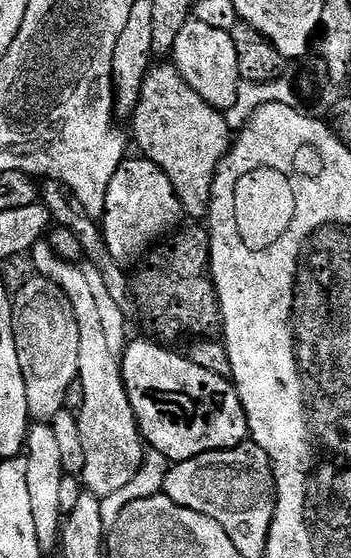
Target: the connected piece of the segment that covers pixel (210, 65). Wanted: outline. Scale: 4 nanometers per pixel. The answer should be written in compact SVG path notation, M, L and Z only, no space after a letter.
M190 19L178 34L178 43L172 48L171 56L182 79L186 79L188 86L202 95L206 103L221 111L228 111L235 103L236 88L242 85L242 78L238 71L238 51L234 51L231 32Z

